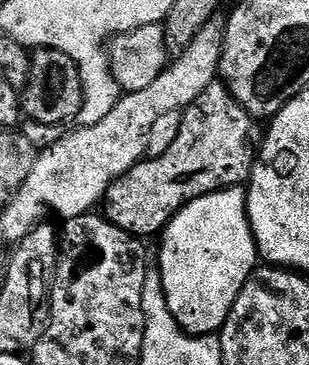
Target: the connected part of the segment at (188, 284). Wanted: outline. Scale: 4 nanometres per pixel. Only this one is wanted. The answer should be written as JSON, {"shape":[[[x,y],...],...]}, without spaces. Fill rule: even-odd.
{"shape":[[[226,187],[209,195],[190,201],[168,222],[160,243],[160,268],[158,274],[166,293],[166,305],[189,335],[216,335],[223,327],[242,285],[258,266],[256,239],[248,220],[248,196],[240,187]]]}

